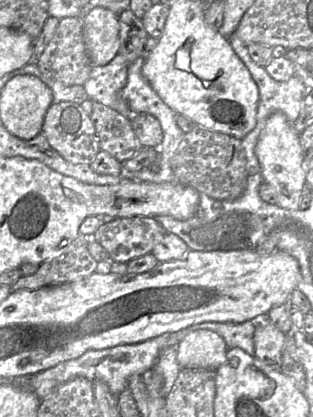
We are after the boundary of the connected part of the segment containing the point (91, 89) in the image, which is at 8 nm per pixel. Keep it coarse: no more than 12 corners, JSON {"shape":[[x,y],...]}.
{"shape":[[118,53],[92,66],[84,90],[92,102],[126,118],[128,63]]}

